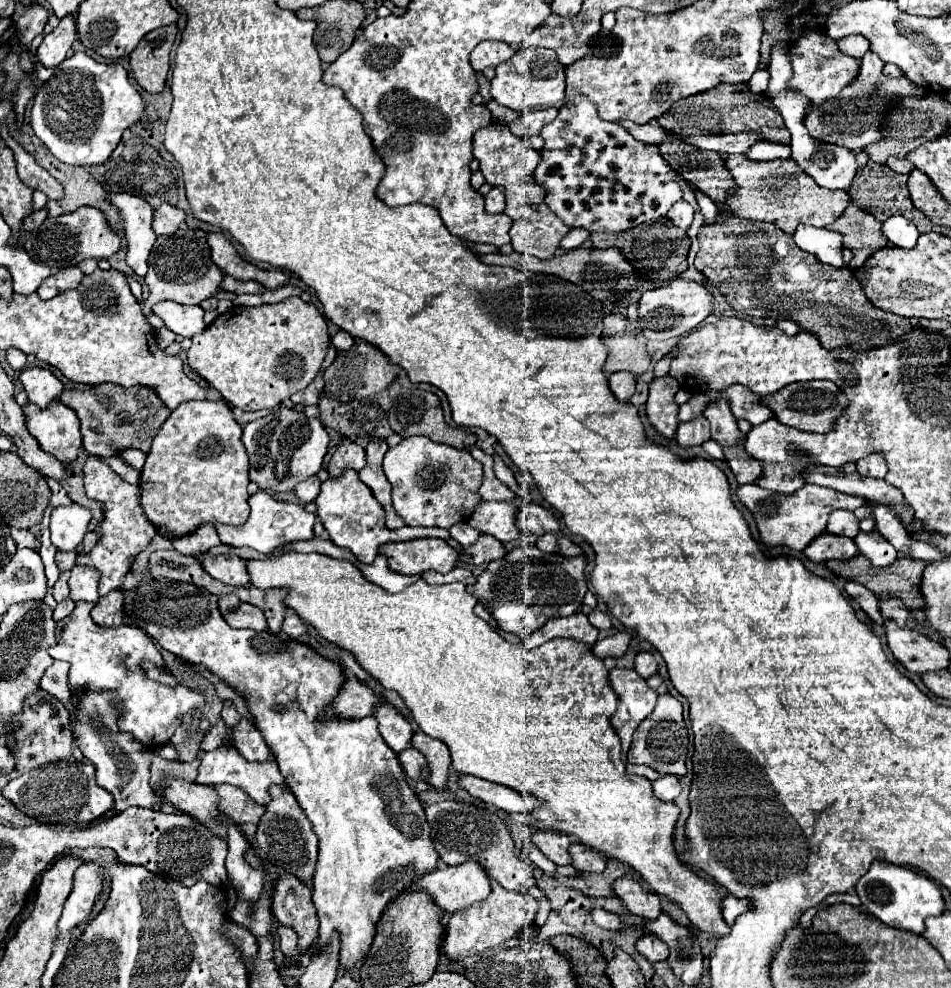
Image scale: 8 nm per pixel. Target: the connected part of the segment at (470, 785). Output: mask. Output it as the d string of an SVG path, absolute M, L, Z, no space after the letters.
M468 775L460 777L460 785L466 787L470 795L474 795L474 797L482 799L484 803L494 805L496 809L502 809L506 813L532 813L534 809L538 809L542 805L542 799L538 799L538 797L518 795L510 787L504 787L498 783L488 783L488 781L482 781L476 777L468 777Z

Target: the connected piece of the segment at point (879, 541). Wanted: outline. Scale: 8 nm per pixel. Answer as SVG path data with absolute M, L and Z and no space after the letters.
M860 531L854 537L854 541L858 545L860 555L868 557L872 561L872 565L876 565L876 567L886 567L898 557L898 551L878 531L870 531L870 533Z

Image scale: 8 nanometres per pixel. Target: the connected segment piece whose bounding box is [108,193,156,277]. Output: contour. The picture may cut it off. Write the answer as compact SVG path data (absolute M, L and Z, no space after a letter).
M108 193L110 203L118 207L120 219L124 225L126 241L128 241L128 253L126 263L132 267L132 271L140 277L146 275L146 261L154 247L156 233L152 231L152 213L148 201L142 197L134 197L130 193Z

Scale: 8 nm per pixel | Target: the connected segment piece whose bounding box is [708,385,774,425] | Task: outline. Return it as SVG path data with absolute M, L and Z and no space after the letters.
M730 385L724 391L710 391L708 395L710 395L710 401L714 401L720 395L728 397L734 417L736 419L746 419L752 425L760 425L760 423L764 423L764 421L774 417L774 413L762 403L762 397L754 395L752 391L748 391L748 387Z

